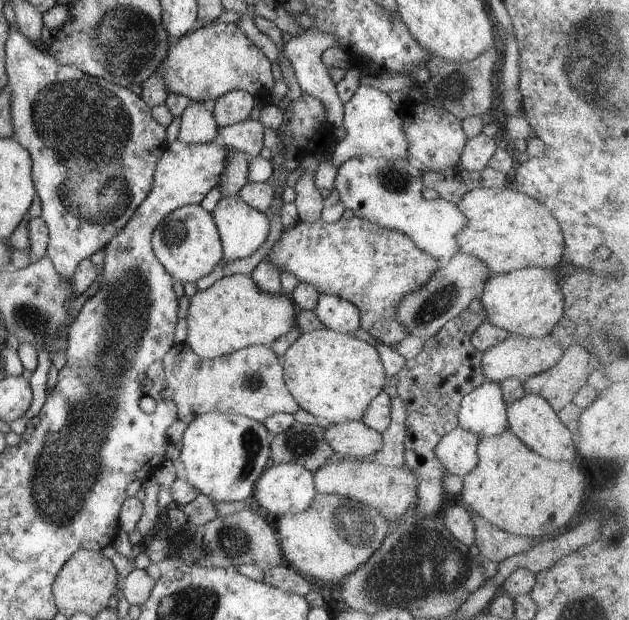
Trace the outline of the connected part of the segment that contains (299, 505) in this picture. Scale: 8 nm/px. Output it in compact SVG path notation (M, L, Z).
M270 463L256 480L253 491L261 512L272 521L286 514L297 514L306 511L316 494L313 472L295 463Z

